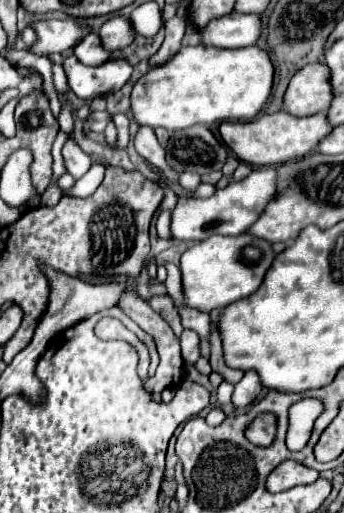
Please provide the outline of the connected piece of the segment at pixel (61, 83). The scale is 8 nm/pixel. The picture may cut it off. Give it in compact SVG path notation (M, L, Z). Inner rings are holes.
M53 64L52 69L53 69L53 79L56 91L60 95L65 95L70 88L63 67L62 65Z

